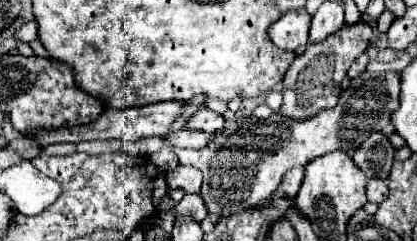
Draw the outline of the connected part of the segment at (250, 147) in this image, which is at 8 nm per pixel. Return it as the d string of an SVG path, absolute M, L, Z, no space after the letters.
M381 73L373 79L361 75L341 91L337 107L321 111L313 119L293 121L277 113L267 119L233 119L203 151L175 149L175 155L181 165L193 165L203 173L201 197L213 221L239 211L269 207L273 205L273 193L289 169L307 165L331 151L357 149L357 139L379 133L389 123L391 111L399 107L399 83L399 73Z

